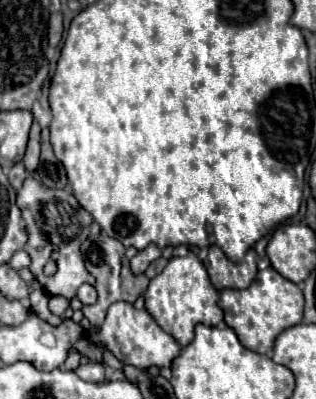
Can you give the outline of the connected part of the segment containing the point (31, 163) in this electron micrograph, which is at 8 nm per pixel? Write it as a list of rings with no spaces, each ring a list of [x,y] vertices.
[[[33,125],[31,137],[29,137],[29,147],[27,147],[27,153],[23,159],[23,165],[29,173],[37,171],[37,165],[39,165],[39,133],[41,133],[41,129],[37,125]]]

